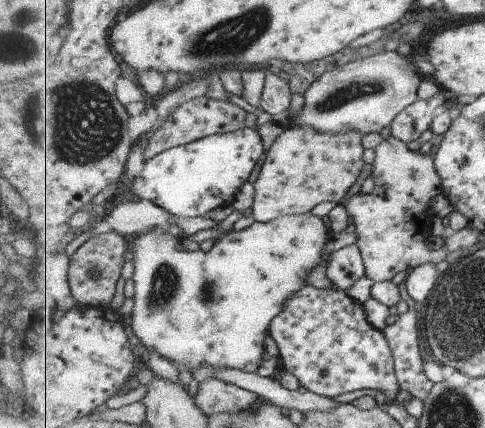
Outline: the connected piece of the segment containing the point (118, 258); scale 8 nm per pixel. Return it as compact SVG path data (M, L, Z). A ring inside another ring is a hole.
M112 230L91 237L68 258L70 261L69 276L67 276L69 291L79 306L109 306L114 292L117 292L117 282L121 278L121 270L126 262L125 254L129 250L131 250L131 238Z

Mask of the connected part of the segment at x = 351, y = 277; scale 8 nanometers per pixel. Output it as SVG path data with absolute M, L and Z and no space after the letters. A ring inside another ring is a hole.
M356 243L331 252L331 260L325 265L325 275L332 288L346 291L356 280L366 275L361 250Z

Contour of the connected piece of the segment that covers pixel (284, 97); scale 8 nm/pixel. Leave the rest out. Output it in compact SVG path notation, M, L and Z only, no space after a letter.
M267 71L262 101L261 111L270 114L287 113L291 106L292 90L289 81L283 80L281 76Z

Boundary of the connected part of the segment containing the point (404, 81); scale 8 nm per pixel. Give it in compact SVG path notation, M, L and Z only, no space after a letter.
M385 51L384 53L365 57L362 59L347 62L332 71L326 72L318 78L309 88L309 92L305 94L305 108L296 118L287 118L285 121L285 129L289 125L311 125L322 133L337 134L355 129L363 134L378 133L387 128L389 124L397 118L408 106L417 102L418 90L420 89L423 76L412 66L412 58L410 55L399 54L396 51Z

